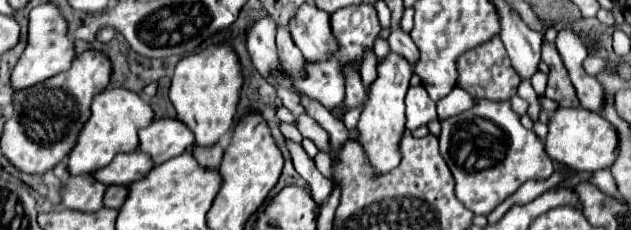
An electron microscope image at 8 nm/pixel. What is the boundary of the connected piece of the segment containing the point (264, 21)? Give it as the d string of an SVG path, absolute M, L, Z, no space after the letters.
M269 17L257 19L247 29L247 53L255 65L255 69L273 85L273 79L269 77L269 69L277 67L277 51L275 51L275 25L269 21Z

